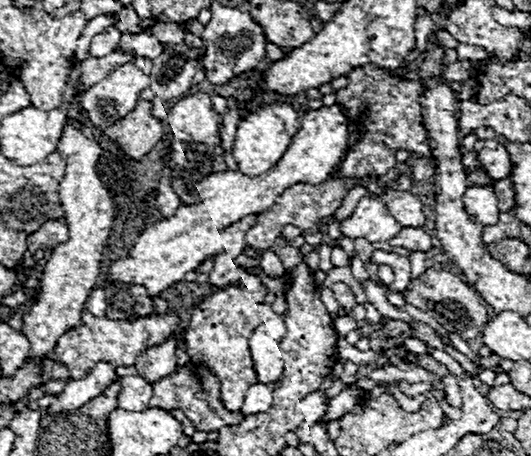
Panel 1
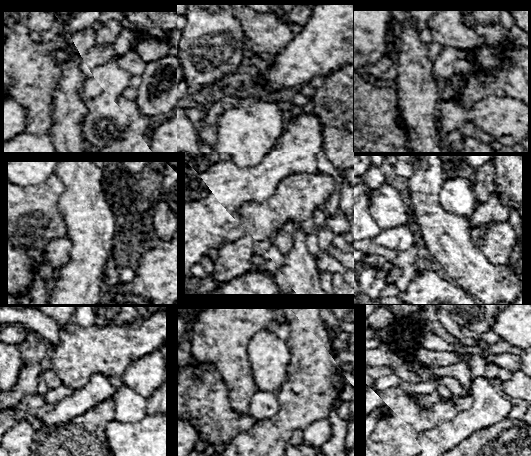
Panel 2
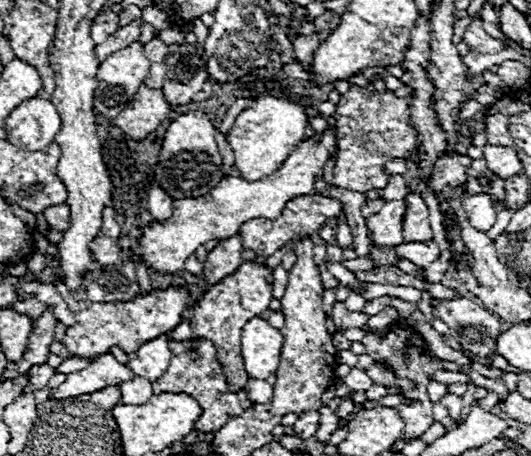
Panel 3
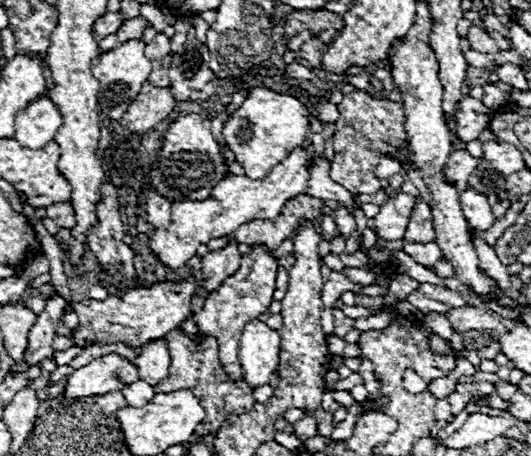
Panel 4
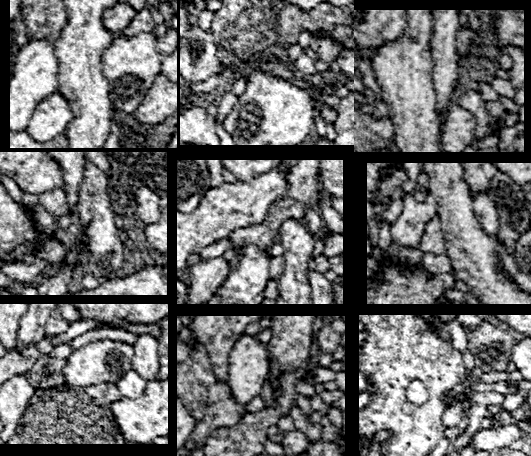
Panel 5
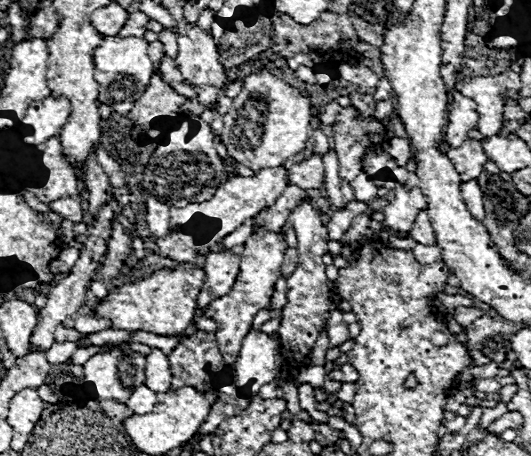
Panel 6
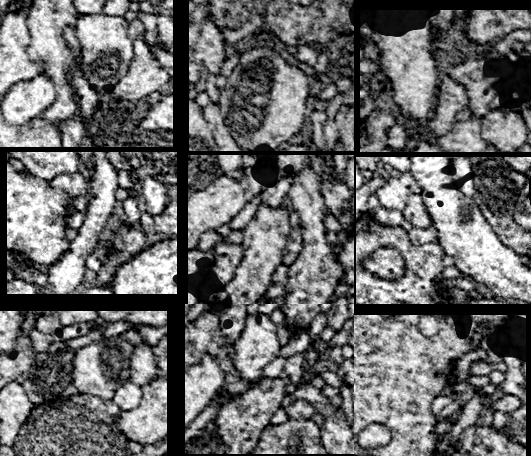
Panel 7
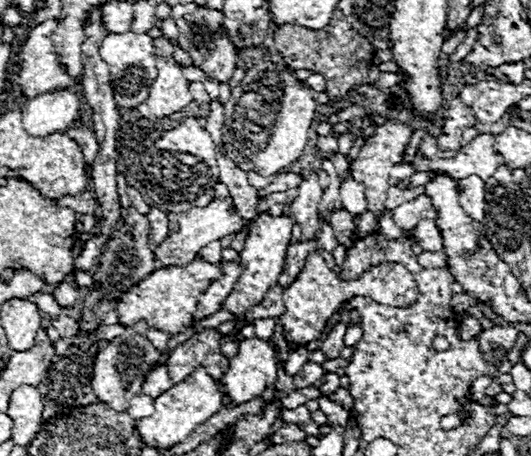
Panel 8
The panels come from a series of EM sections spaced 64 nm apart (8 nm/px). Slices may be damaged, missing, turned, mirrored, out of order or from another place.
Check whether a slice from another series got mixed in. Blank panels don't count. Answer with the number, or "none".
none

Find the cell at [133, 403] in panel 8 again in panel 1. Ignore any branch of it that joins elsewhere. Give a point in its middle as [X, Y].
[136, 393]

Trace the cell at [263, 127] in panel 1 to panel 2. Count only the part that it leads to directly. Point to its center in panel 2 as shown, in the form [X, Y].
[246, 136]

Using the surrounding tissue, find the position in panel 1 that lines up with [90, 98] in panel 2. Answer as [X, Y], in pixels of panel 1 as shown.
[99, 77]

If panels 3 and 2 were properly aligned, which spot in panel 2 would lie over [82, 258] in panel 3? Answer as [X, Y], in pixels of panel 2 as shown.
[90, 288]

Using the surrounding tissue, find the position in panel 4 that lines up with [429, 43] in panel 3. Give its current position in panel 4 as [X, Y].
[429, 43]

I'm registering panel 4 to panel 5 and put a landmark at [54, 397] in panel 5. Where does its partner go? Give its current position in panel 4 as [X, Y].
[64, 409]

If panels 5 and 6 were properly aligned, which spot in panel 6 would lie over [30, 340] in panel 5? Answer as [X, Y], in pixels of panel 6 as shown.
[40, 352]

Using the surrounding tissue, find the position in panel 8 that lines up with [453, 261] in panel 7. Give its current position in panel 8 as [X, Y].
[458, 286]

